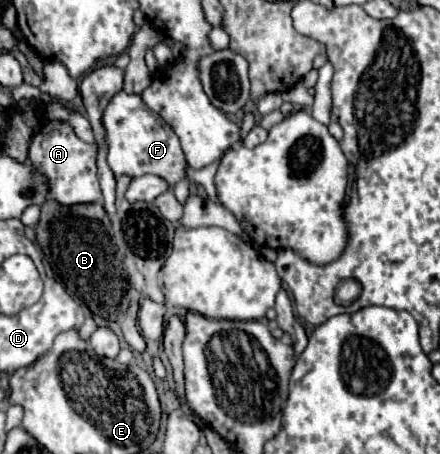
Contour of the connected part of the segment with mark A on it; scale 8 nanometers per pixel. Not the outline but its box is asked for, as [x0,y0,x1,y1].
[29,122,102,206]

